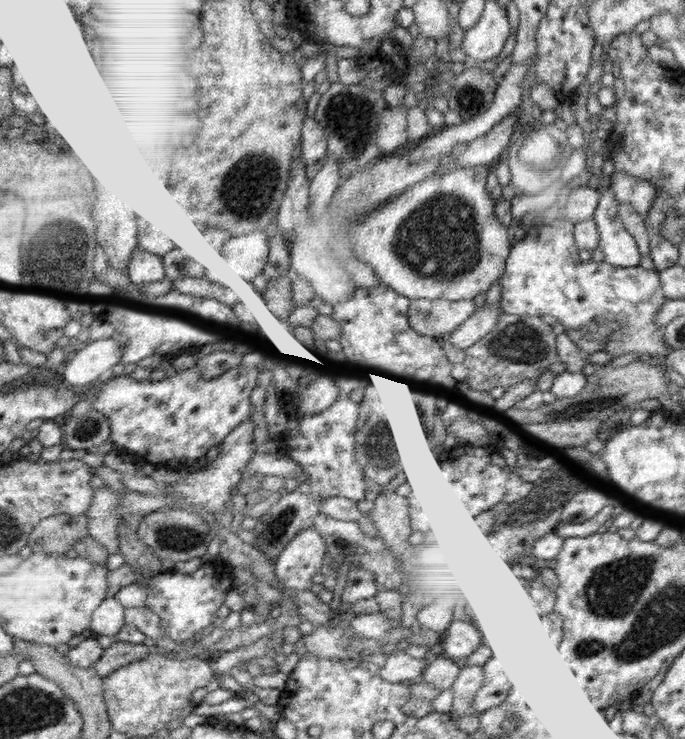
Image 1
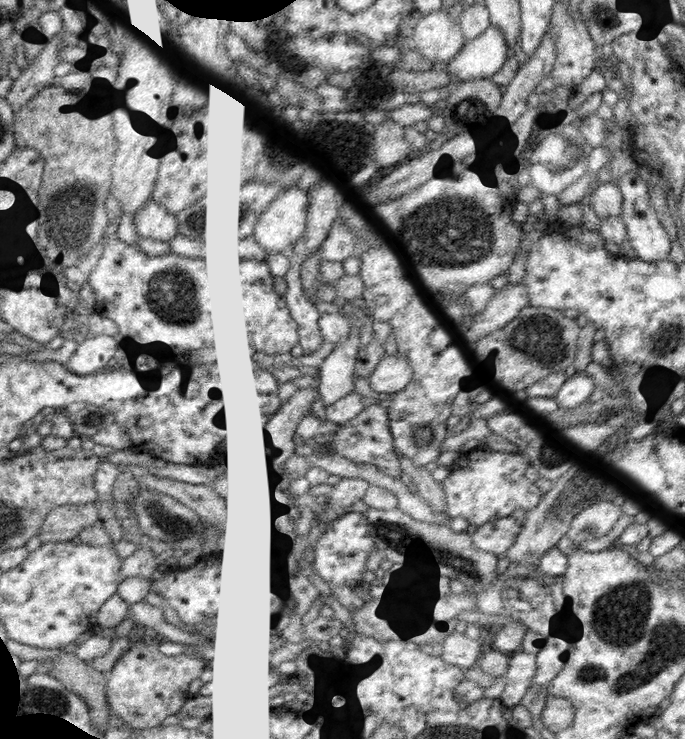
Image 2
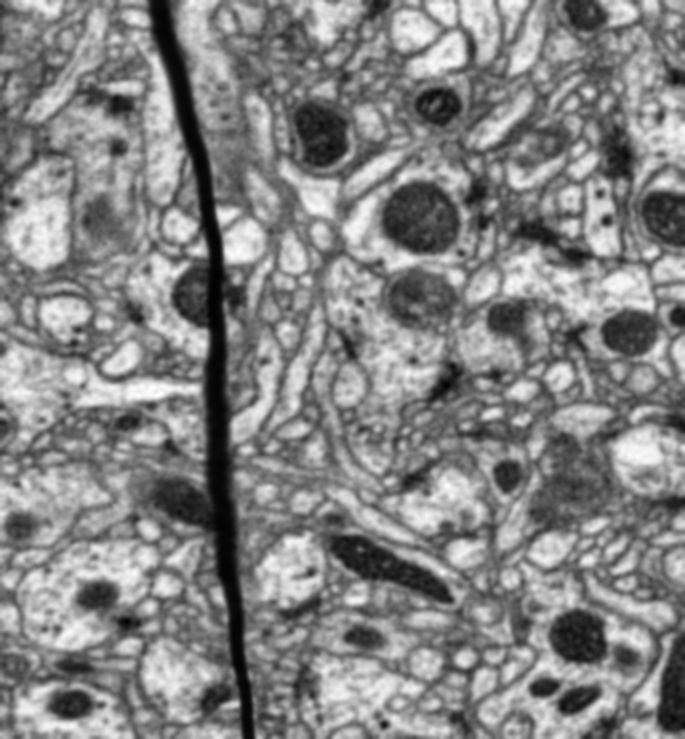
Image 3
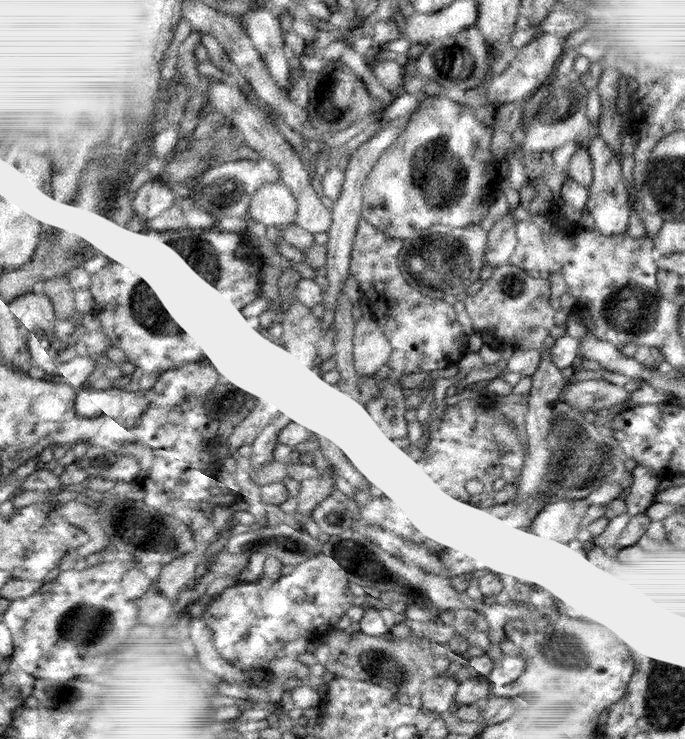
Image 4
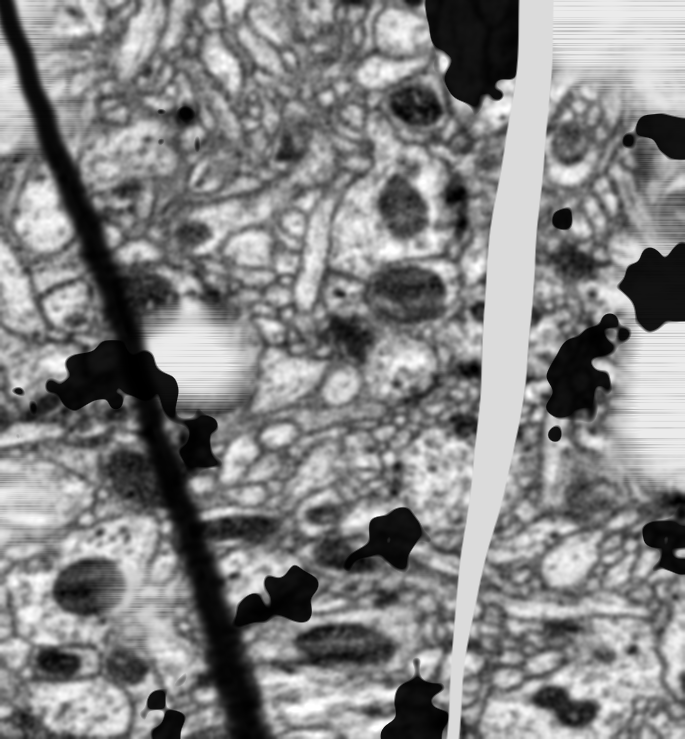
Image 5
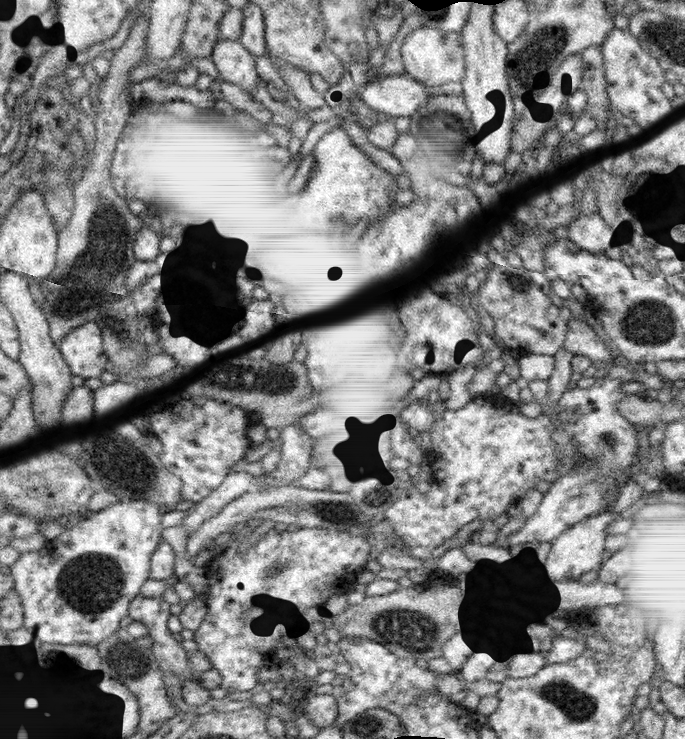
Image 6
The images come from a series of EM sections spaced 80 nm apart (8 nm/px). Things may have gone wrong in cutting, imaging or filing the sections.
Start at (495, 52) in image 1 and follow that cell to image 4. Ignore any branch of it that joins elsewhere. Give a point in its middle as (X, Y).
(419, 27)

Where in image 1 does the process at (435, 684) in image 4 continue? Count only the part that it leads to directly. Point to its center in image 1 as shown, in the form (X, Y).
(397, 667)

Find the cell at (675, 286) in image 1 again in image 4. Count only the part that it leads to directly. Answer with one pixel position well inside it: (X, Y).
(672, 238)

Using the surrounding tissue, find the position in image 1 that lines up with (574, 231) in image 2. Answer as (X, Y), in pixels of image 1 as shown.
(549, 236)

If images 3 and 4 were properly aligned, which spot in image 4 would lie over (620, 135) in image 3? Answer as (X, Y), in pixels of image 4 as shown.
(629, 97)

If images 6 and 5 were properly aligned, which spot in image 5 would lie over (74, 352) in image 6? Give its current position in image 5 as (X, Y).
(58, 309)

